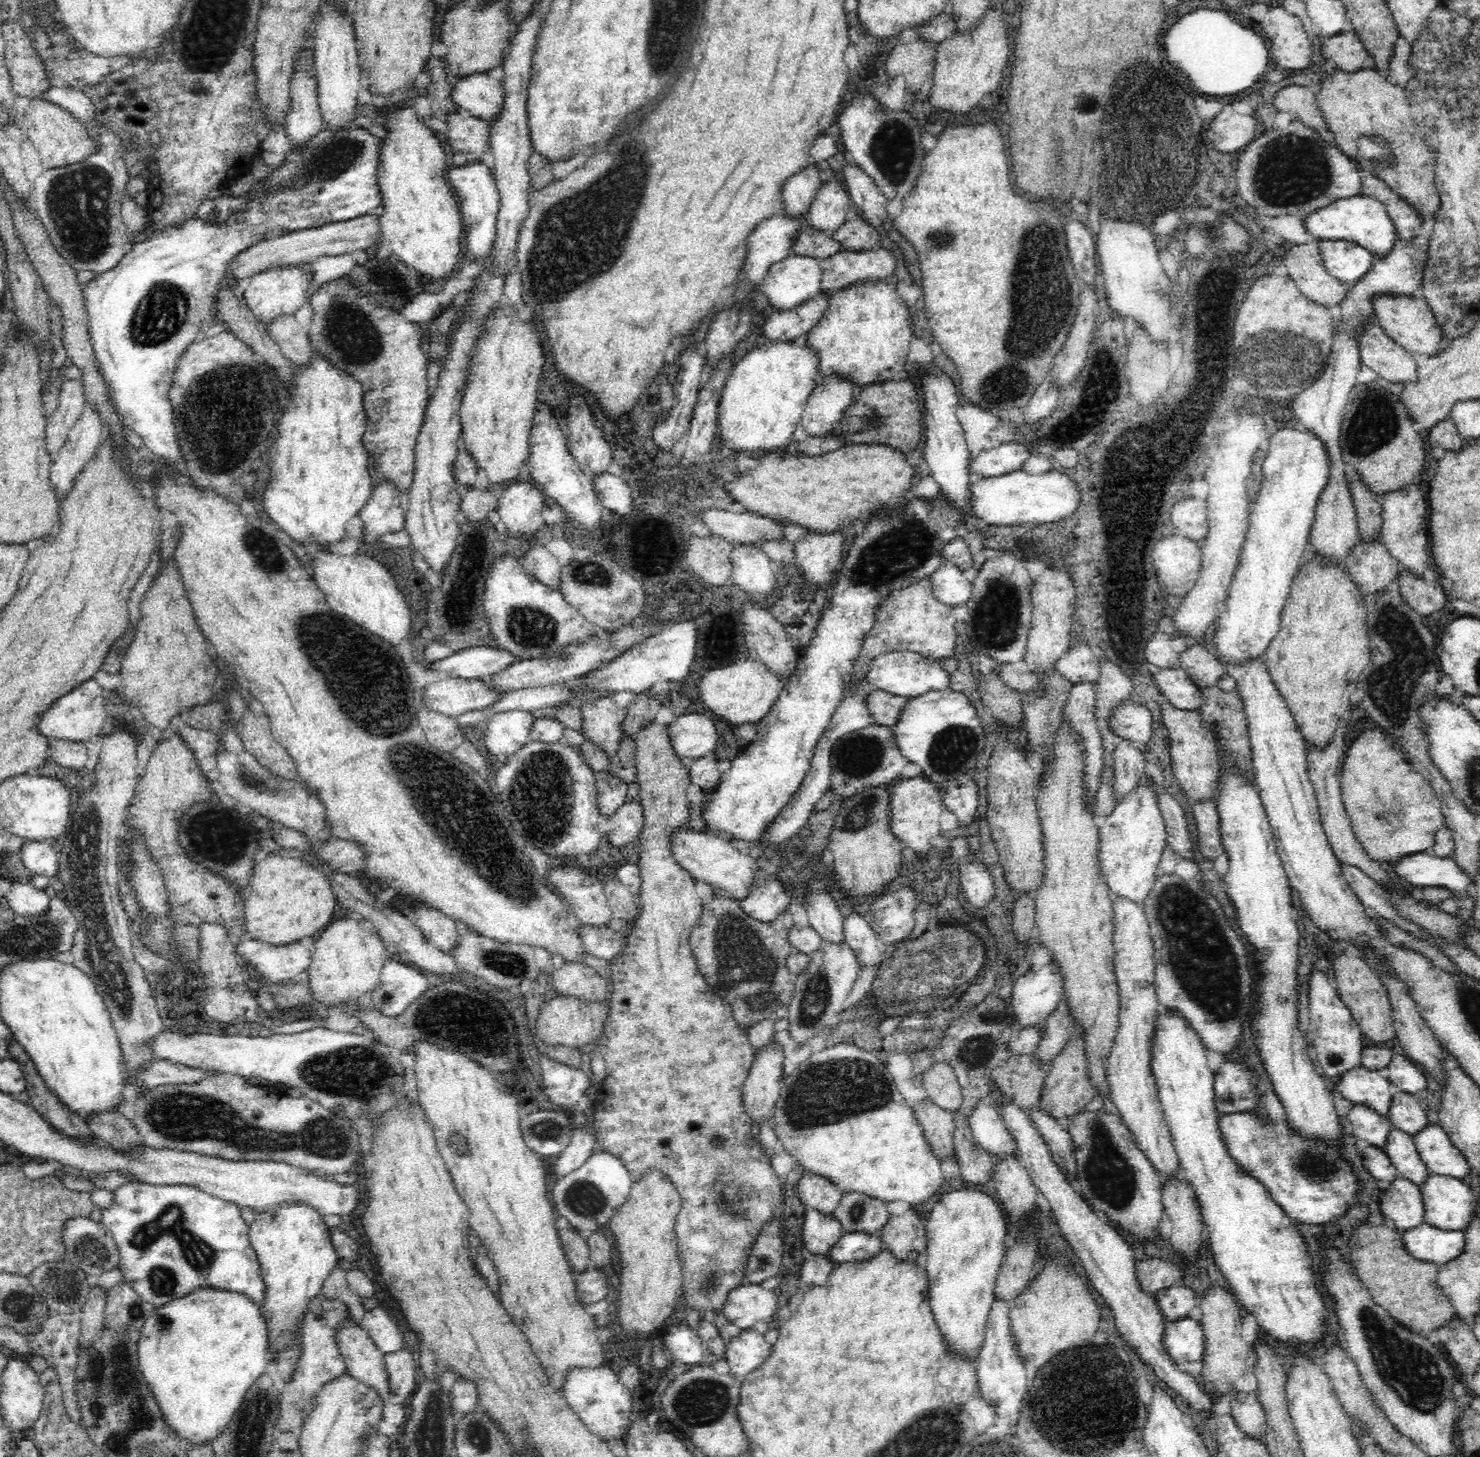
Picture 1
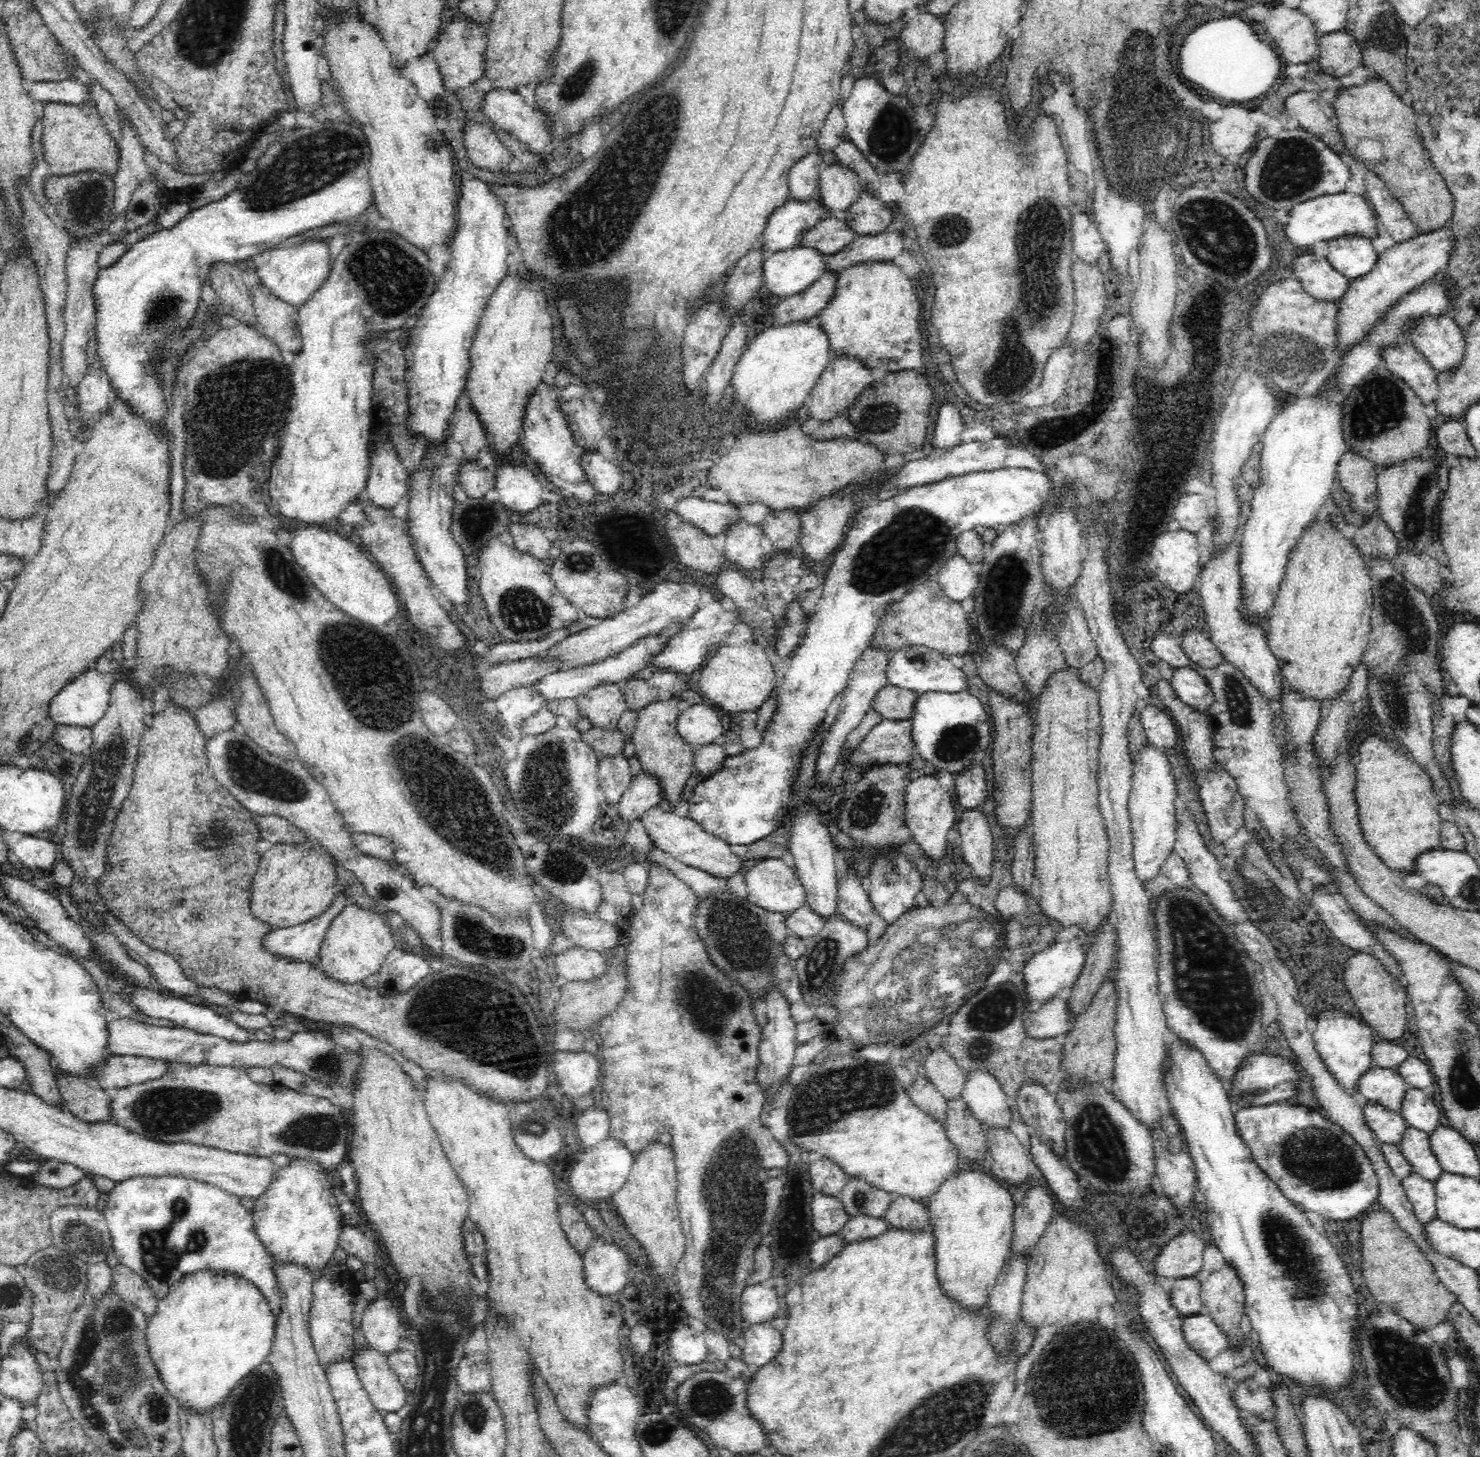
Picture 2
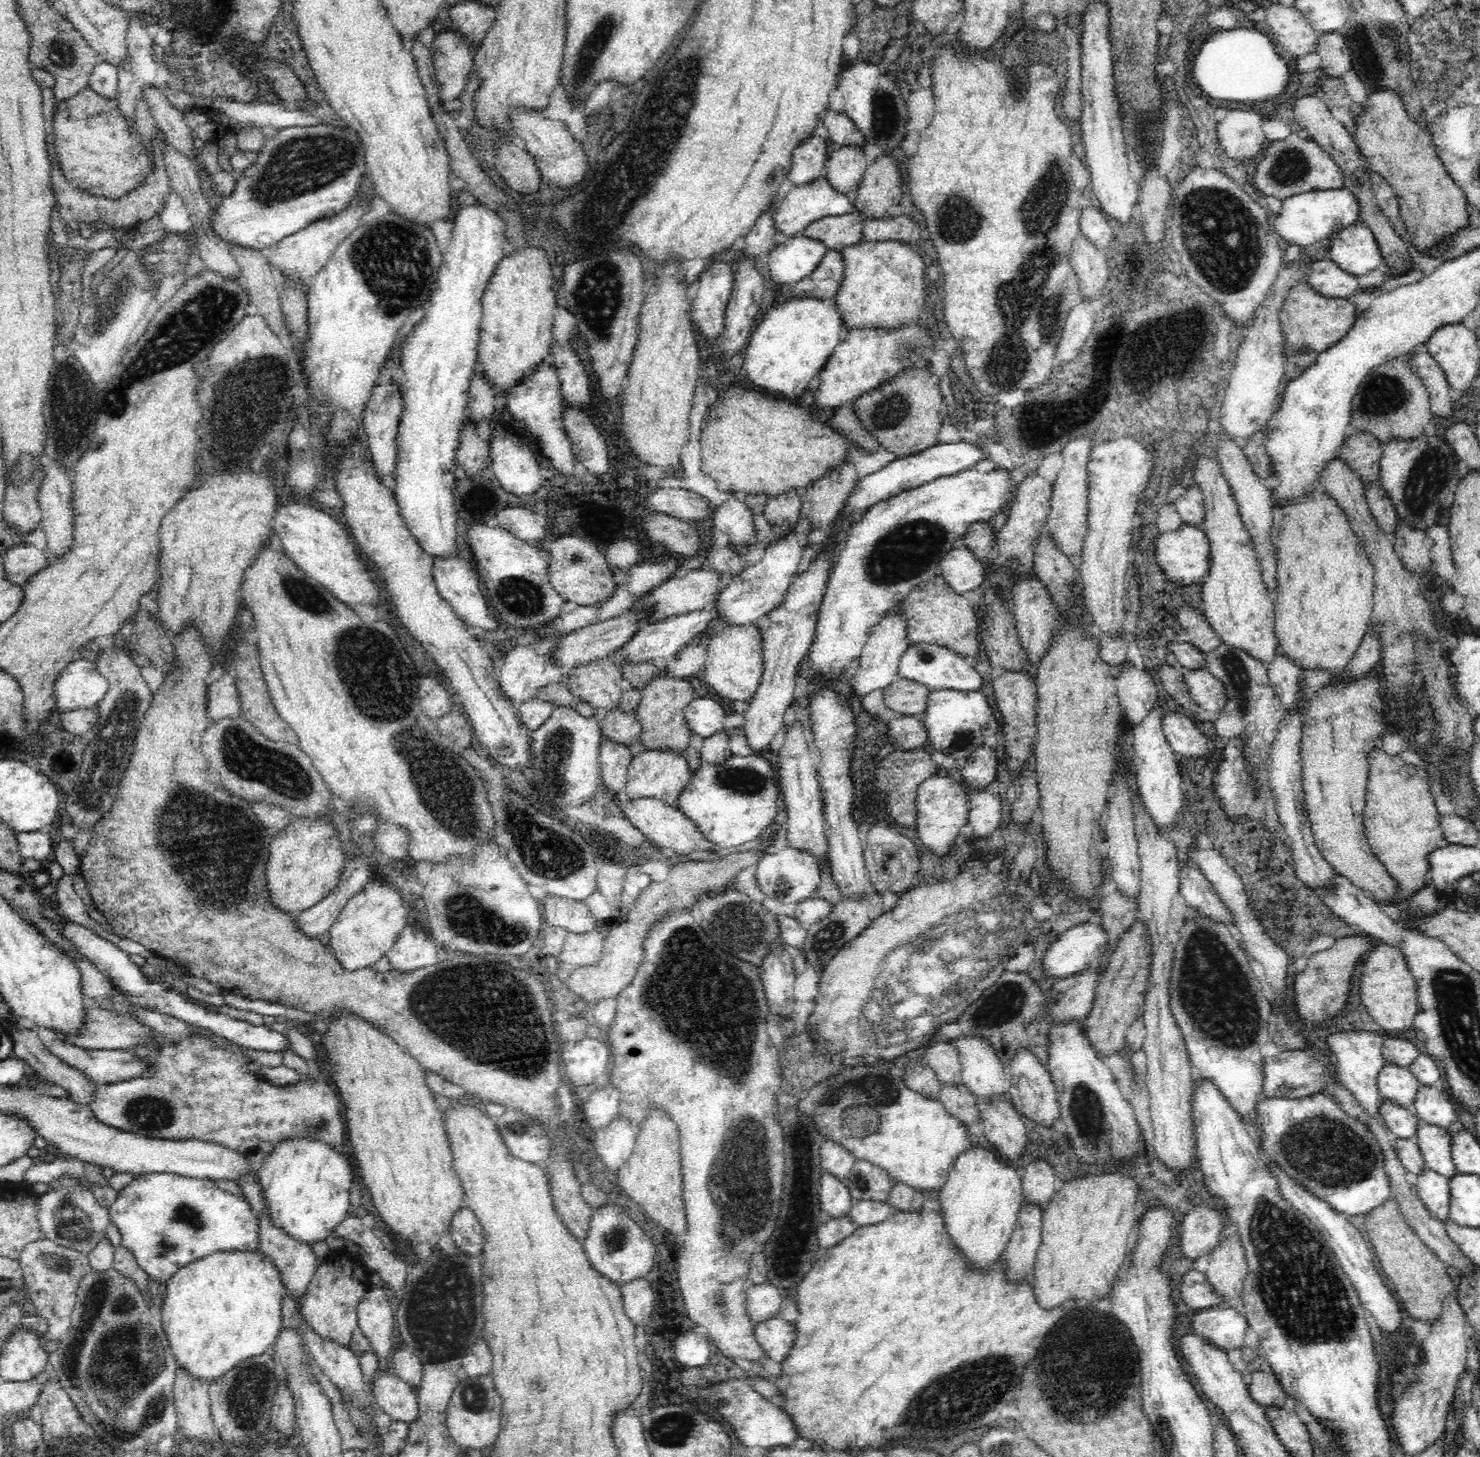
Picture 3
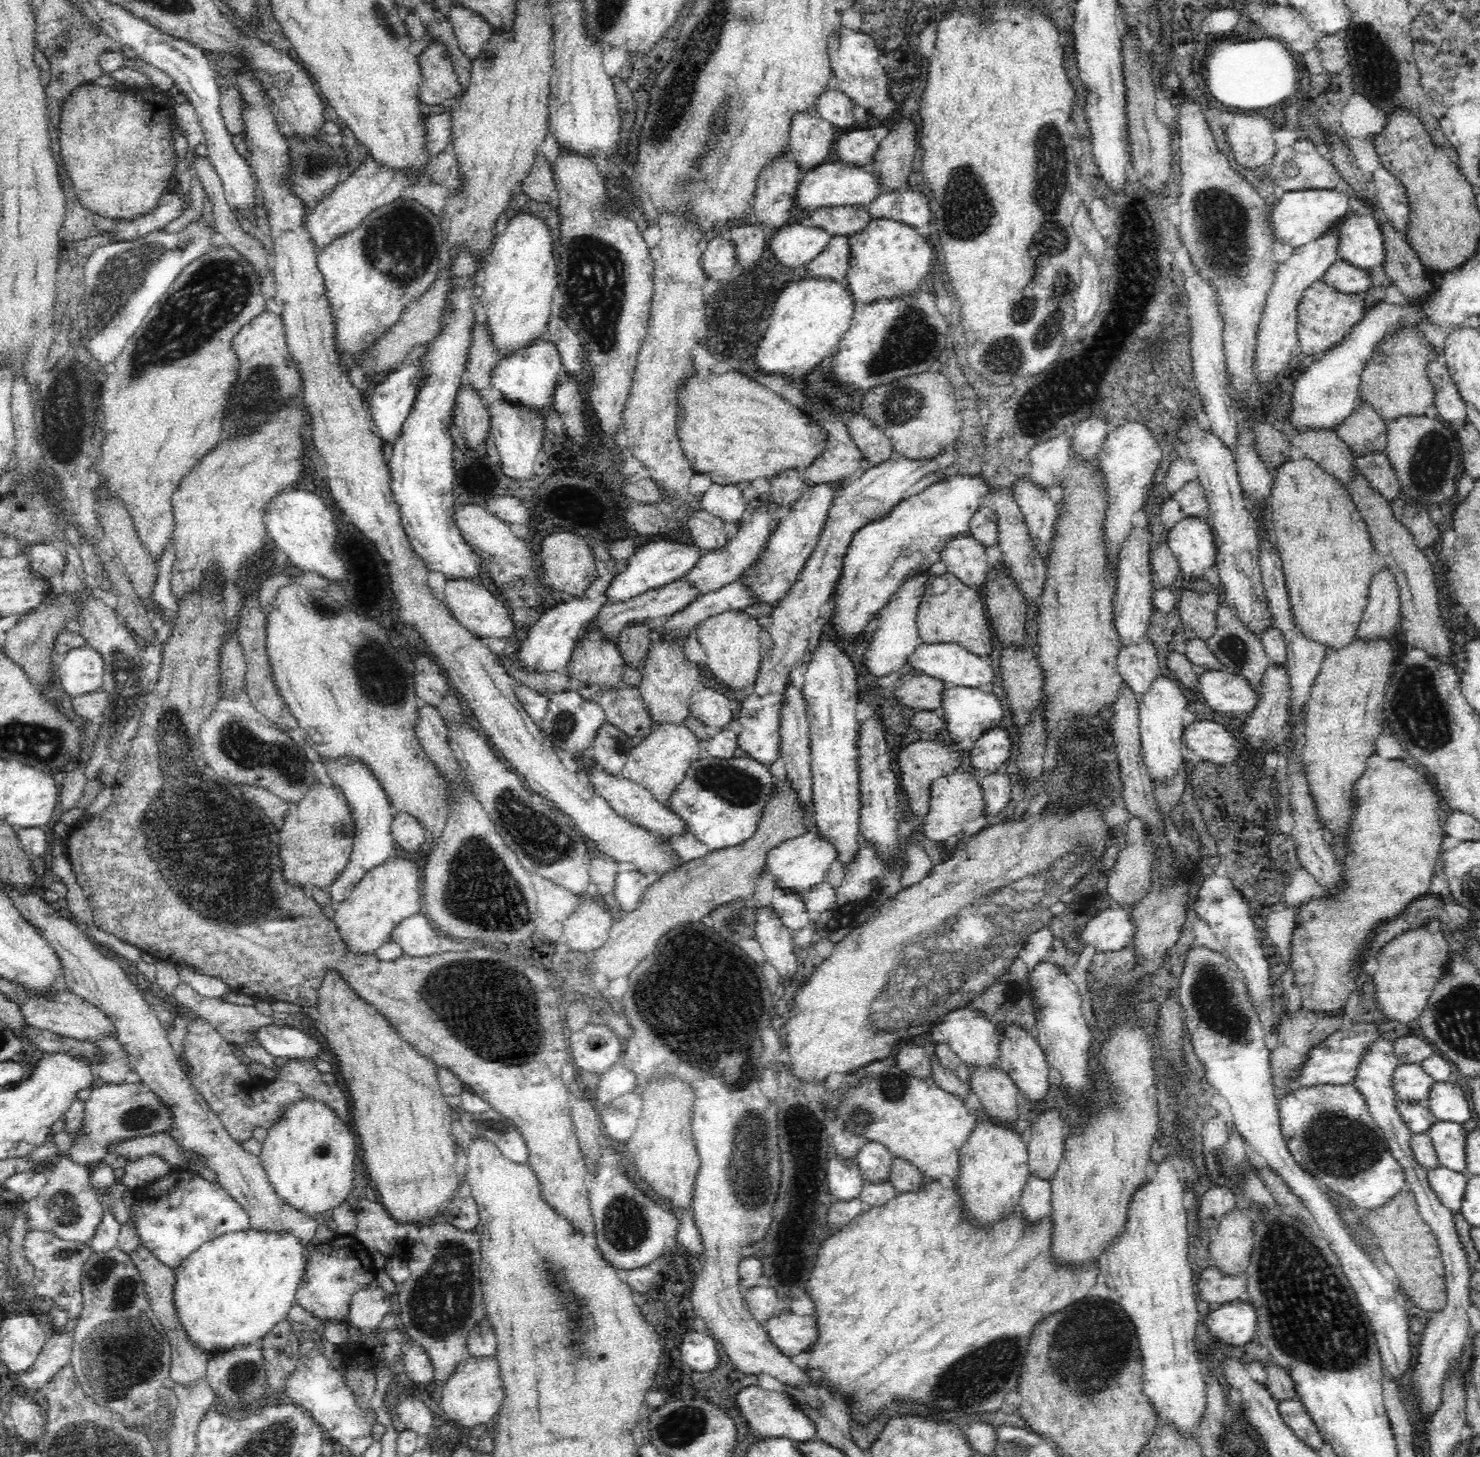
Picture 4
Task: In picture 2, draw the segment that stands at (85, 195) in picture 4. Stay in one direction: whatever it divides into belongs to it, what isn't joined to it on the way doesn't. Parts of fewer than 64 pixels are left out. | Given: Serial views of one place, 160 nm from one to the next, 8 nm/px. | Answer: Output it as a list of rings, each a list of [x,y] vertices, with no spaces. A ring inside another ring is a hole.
[[[45,103],[42,120],[43,158],[51,175],[72,176],[80,172],[99,172],[116,179],[120,170],[120,148],[94,103]]]

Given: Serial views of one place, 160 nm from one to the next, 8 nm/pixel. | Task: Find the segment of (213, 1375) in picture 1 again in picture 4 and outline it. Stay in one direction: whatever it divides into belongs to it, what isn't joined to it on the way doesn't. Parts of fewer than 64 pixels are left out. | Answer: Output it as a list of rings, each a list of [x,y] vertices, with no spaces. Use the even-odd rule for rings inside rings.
[[[250,1224],[245,1229],[236,1229],[235,1231],[228,1231],[214,1235],[206,1239],[202,1244],[199,1244],[194,1252],[191,1252],[184,1260],[178,1265],[176,1269],[176,1280],[174,1286],[174,1303],[178,1309],[178,1315],[182,1319],[184,1329],[188,1331],[191,1340],[197,1342],[207,1352],[207,1356],[218,1352],[218,1350],[228,1350],[232,1345],[252,1344],[259,1343],[260,1339],[274,1326],[277,1322],[287,1318],[288,1311],[296,1303],[296,1294],[298,1286],[306,1272],[306,1252],[310,1251],[310,1243],[304,1243],[296,1231],[292,1227],[266,1227],[265,1229],[258,1229]]]

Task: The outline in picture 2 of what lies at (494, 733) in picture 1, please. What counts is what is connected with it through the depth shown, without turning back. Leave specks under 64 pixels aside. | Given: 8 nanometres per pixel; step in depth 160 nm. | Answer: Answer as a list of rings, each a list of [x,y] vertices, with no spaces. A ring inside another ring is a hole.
[[[536,683],[520,688],[510,688],[495,698],[495,704],[502,721],[504,721],[504,734],[510,739],[519,740],[523,720],[535,713],[544,704],[542,691],[537,690]]]

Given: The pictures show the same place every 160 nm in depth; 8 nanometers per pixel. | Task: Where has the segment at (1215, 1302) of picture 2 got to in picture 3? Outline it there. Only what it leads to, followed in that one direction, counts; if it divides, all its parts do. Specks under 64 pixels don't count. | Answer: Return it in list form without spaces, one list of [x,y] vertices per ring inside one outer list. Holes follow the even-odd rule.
[[[1238,1233],[1228,1235],[1208,1252],[1208,1281],[1214,1285],[1222,1300],[1240,1298],[1244,1277],[1249,1268],[1244,1253],[1244,1243]]]

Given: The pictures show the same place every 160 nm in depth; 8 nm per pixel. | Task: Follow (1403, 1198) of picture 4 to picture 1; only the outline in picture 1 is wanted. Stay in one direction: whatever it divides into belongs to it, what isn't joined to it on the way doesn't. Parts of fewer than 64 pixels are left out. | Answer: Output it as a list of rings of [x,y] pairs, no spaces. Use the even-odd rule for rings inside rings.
[[[1363,1223],[1349,1240],[1348,1263],[1371,1294],[1376,1304],[1386,1309],[1400,1324],[1423,1337],[1438,1330],[1454,1315],[1454,1304],[1438,1283],[1440,1265],[1414,1257],[1404,1245],[1402,1231],[1382,1224]]]

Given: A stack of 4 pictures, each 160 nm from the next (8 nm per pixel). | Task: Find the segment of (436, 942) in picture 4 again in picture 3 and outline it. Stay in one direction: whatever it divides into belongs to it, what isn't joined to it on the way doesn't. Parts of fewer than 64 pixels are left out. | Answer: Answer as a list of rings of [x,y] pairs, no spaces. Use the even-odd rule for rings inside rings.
[[[414,920],[398,934],[396,942],[388,950],[392,969],[415,969],[436,964],[440,947],[430,938],[429,931]]]

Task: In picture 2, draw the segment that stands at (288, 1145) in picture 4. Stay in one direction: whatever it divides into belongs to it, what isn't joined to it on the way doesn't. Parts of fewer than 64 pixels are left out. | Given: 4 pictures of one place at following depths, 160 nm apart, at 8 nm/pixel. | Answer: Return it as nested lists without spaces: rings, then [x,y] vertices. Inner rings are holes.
[[[291,1157],[286,1166],[277,1168],[262,1194],[255,1198],[253,1208],[256,1233],[273,1259],[302,1263],[318,1271],[333,1261],[344,1225],[334,1194],[337,1187],[342,1188],[338,1175],[312,1157]]]

